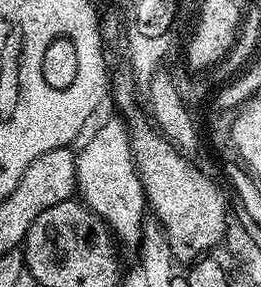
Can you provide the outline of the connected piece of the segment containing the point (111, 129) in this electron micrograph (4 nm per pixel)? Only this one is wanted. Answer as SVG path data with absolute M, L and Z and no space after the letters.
M119 116L112 117L81 149L76 153L76 183L79 196L85 205L104 222L112 231L121 246L140 244L140 229L146 220L146 202L144 199L144 188L140 182L140 176L136 173L136 165L132 162L132 142L130 140L130 129Z

